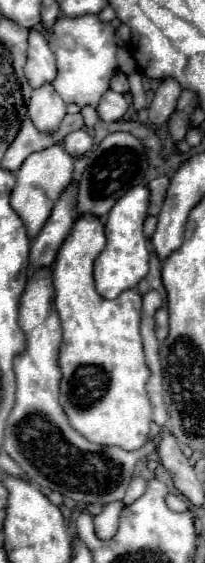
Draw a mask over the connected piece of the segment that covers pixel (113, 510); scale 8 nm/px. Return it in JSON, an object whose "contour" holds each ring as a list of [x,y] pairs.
{"contour":[[[123,502],[103,506],[103,512],[95,516],[95,534],[99,538],[111,538],[119,526],[119,512],[123,510]]]}

